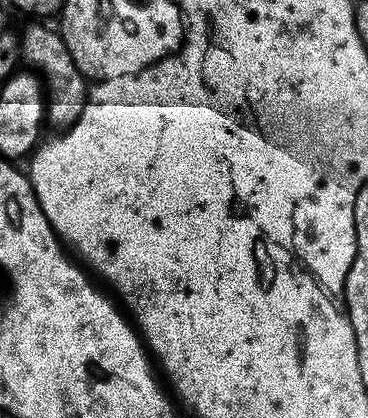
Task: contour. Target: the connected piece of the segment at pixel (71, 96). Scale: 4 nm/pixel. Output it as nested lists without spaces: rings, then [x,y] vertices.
[[[28,27],[22,31],[22,59],[29,68],[35,69],[42,76],[42,83],[46,88],[47,122],[57,123],[60,129],[75,123],[82,113],[90,87],[78,65],[74,65],[74,57],[70,57],[68,47],[64,44],[64,37],[59,30]]]

